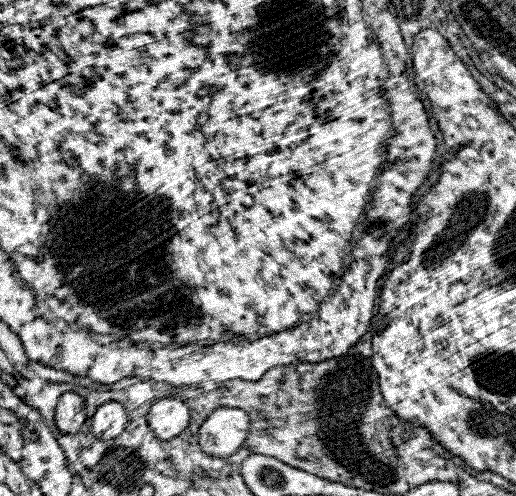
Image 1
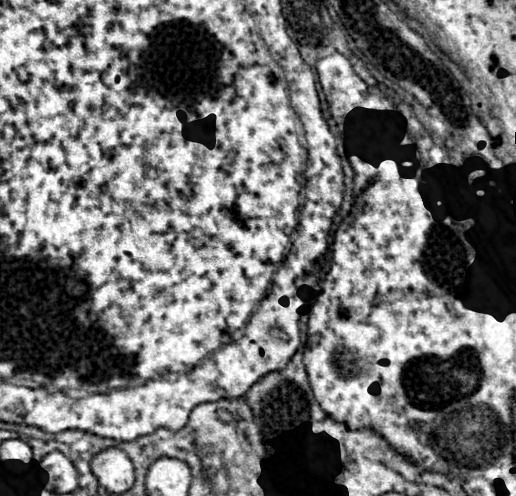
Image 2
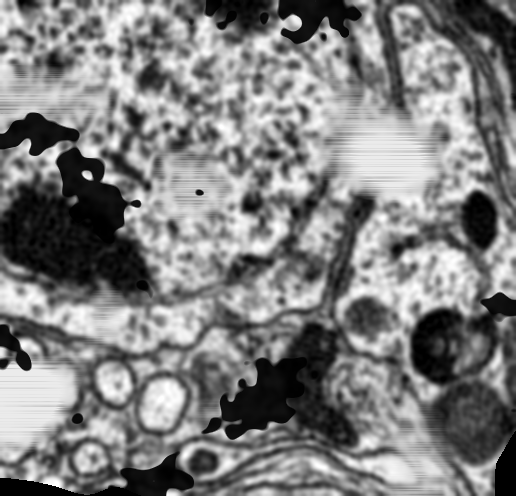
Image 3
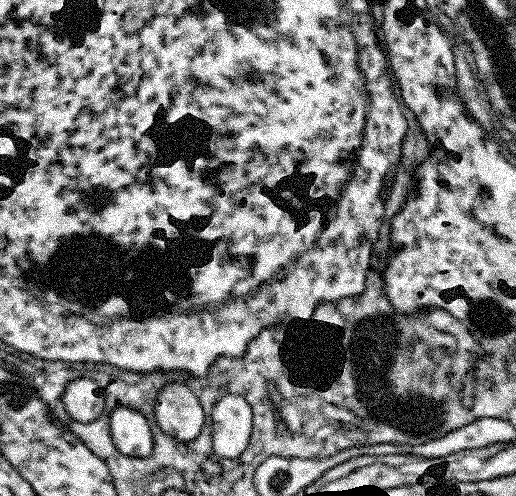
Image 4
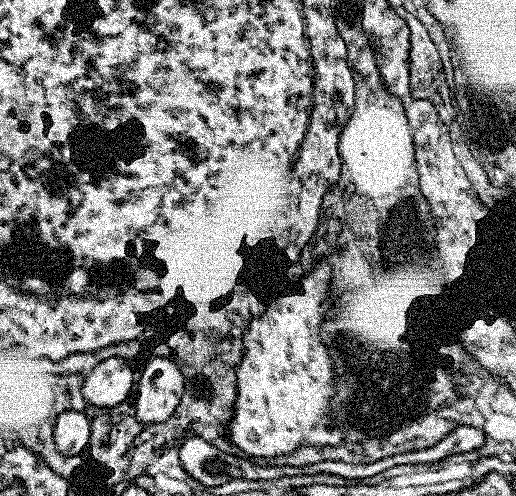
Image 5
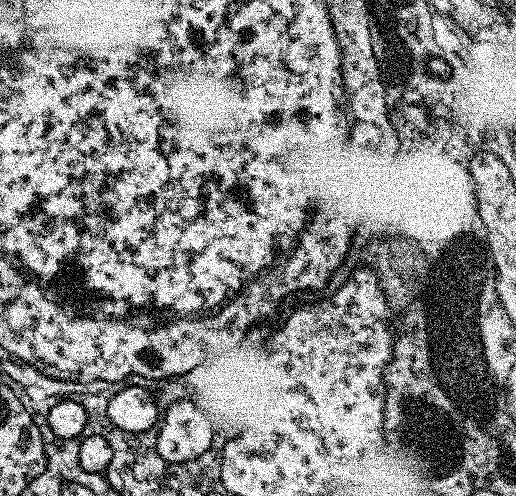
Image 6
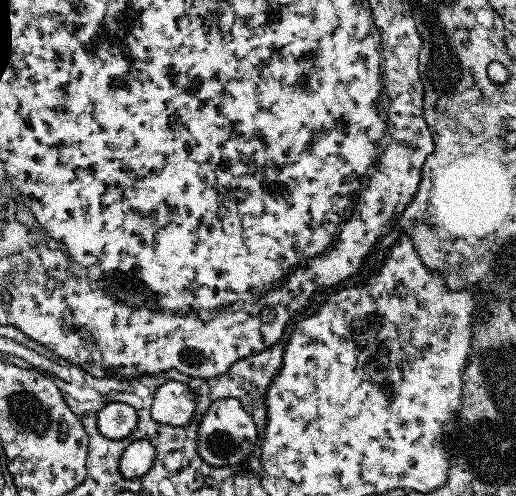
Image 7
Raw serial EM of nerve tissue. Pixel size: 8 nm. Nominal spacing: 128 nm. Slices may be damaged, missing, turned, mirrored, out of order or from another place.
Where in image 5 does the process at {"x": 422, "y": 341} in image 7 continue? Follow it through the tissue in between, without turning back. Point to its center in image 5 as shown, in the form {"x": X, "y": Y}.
{"x": 282, "y": 391}

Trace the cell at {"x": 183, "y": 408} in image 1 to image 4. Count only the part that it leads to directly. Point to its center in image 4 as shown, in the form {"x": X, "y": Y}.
{"x": 178, "y": 411}

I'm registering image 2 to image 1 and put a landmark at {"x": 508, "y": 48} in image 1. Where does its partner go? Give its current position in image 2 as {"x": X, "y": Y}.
{"x": 412, "y": 72}

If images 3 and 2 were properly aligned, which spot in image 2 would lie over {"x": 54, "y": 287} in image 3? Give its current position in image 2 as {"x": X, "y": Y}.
{"x": 34, "y": 381}

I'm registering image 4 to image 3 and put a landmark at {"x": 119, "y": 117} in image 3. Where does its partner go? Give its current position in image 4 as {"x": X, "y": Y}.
{"x": 130, "y": 146}

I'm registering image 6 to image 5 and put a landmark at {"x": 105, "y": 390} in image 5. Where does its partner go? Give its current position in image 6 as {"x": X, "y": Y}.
{"x": 133, "y": 421}

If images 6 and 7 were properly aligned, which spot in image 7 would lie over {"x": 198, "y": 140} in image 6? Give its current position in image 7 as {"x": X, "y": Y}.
{"x": 243, "y": 141}

